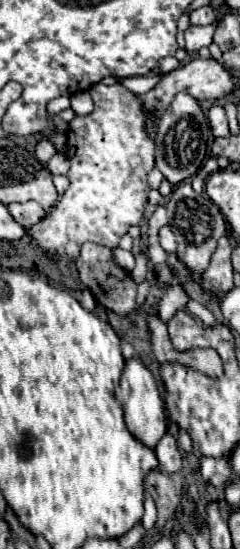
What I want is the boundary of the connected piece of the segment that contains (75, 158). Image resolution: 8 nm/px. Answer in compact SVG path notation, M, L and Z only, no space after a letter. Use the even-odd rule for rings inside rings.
M121 82L113 86L97 84L89 88L95 102L91 114L75 116L69 122L67 154L71 170L67 178L71 186L57 200L53 210L29 234L47 254L77 256L83 242L95 242L107 248L117 248L127 230L143 220L147 194L151 190L147 174L155 166L155 126L157 112L145 110L139 96L127 90ZM151 120L151 126L147 122Z

